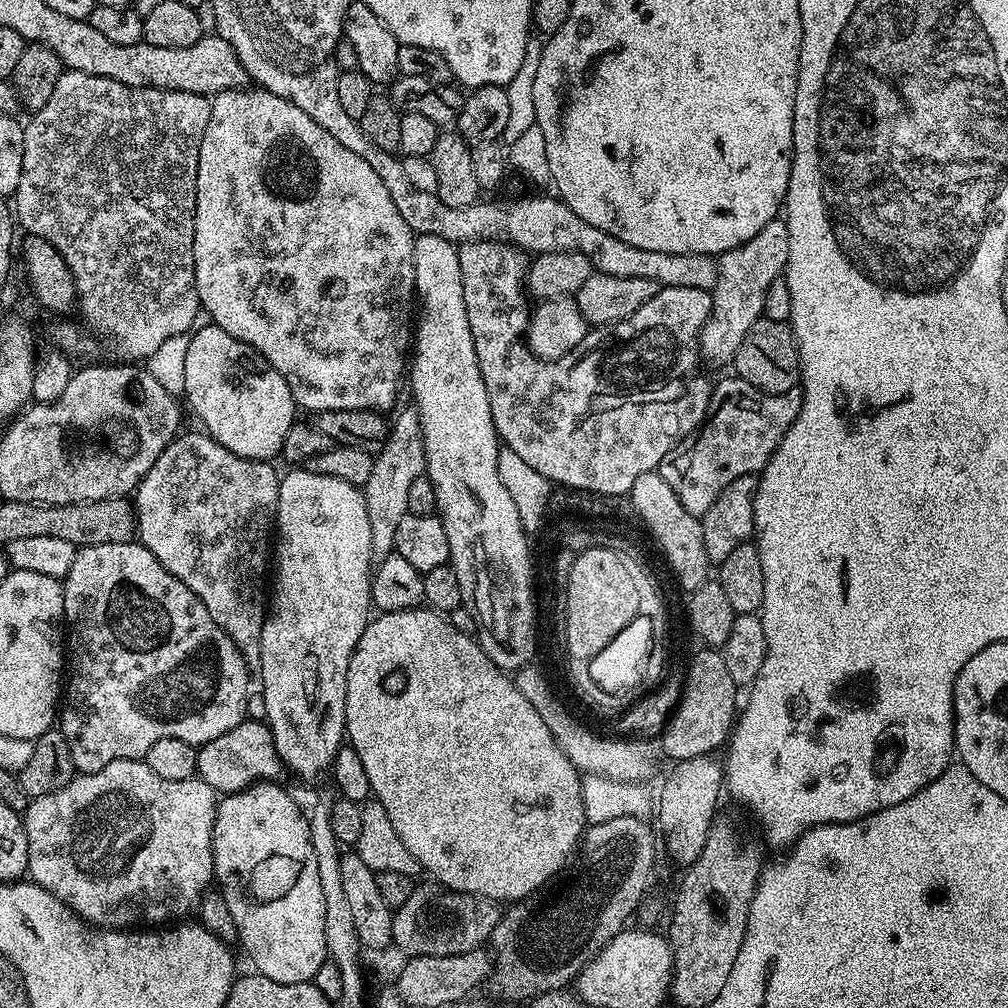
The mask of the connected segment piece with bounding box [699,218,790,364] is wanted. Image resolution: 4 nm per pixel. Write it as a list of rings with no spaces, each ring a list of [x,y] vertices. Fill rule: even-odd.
[[[783,219],[766,222],[754,238],[742,246],[724,253],[718,260],[718,278],[712,289],[712,313],[700,331],[699,355],[712,364],[724,364],[733,359],[746,338],[746,330],[764,315],[766,290],[770,282],[784,271],[784,263],[790,254],[790,234]]]

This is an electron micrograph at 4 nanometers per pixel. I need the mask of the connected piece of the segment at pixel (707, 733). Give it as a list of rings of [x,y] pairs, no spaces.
[[[704,650],[686,668],[683,692],[673,709],[667,724],[662,729],[664,752],[672,762],[698,758],[715,753],[715,748],[723,749],[738,716],[736,692],[738,686],[726,670],[723,655],[716,650]]]

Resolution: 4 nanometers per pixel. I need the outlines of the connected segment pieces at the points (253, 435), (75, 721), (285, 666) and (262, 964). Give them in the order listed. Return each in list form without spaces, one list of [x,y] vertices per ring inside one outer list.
[[[209,322],[205,328],[197,328],[188,336],[189,349],[186,351],[186,382],[183,395],[188,398],[188,404],[196,411],[196,416],[201,420],[203,431],[209,436],[213,436],[222,446],[226,446],[226,450],[230,450],[234,454],[238,454],[242,458],[250,458],[251,460],[271,461],[280,456],[282,450],[282,442],[286,442],[286,430],[290,430],[292,424],[297,423],[298,405],[296,399],[290,394],[290,386],[286,382],[286,378],[282,378],[282,374],[278,374],[278,370],[274,370],[274,366],[270,366],[270,362],[266,362],[264,356],[257,354],[250,346],[246,346],[246,342],[242,342],[238,338],[234,338],[230,334],[226,334],[226,330],[222,330],[216,324]]]
[[[109,542],[102,545],[86,545],[77,551],[74,562],[70,566],[67,576],[62,580],[64,586],[64,615],[66,621],[66,648],[70,653],[70,671],[66,676],[66,687],[62,692],[62,707],[58,712],[58,728],[64,733],[66,742],[70,746],[72,767],[77,773],[97,772],[115,760],[143,760],[144,756],[158,742],[158,738],[182,738],[182,742],[194,745],[205,744],[214,738],[222,738],[226,730],[234,730],[246,718],[246,694],[250,687],[248,671],[250,665],[244,655],[234,646],[234,642],[210,618],[210,610],[202,606],[202,602],[187,586],[150,550],[146,545],[133,542]]]
[[[288,470],[280,476],[278,490],[278,506],[274,521],[275,531],[280,532],[280,545],[275,545],[274,552],[280,557],[274,560],[274,576],[276,572],[276,589],[270,592],[270,607],[267,609],[262,626],[262,642],[260,643],[260,671],[259,687],[264,690],[266,698],[266,721],[268,729],[272,731],[276,753],[280,756],[283,765],[293,768],[304,780],[312,780],[320,771],[331,769],[332,760],[338,750],[345,743],[346,733],[346,674],[350,666],[350,658],[354,654],[354,646],[358,646],[358,638],[362,638],[362,630],[366,630],[372,606],[372,570],[374,557],[370,546],[370,516],[366,514],[366,502],[363,491],[350,482],[342,482],[342,478],[330,478],[326,474],[310,474],[303,470]]]
[[[257,782],[240,792],[225,795],[216,806],[216,821],[212,835],[212,857],[214,858],[214,880],[218,891],[224,897],[226,906],[230,906],[230,914],[234,917],[234,926],[238,944],[244,947],[246,955],[259,975],[270,978],[270,982],[286,982],[287,984],[306,984],[315,981],[318,970],[323,963],[330,960],[326,946],[326,902],[322,902],[322,882],[318,882],[318,862],[314,859],[314,846],[310,846],[310,830],[306,812],[296,805],[296,800],[276,782]]]

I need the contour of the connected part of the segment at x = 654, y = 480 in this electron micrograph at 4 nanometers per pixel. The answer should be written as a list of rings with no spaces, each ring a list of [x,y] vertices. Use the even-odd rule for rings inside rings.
[[[659,471],[649,476],[642,476],[636,479],[636,508],[641,508],[644,518],[651,523],[652,528],[660,536],[660,542],[665,551],[668,551],[670,562],[676,566],[672,574],[675,582],[685,588],[685,593],[691,594],[698,590],[709,579],[708,555],[706,554],[706,541],[702,538],[702,526],[700,517],[690,514],[686,506],[678,500],[678,494],[670,490],[666,478],[660,476]]]

